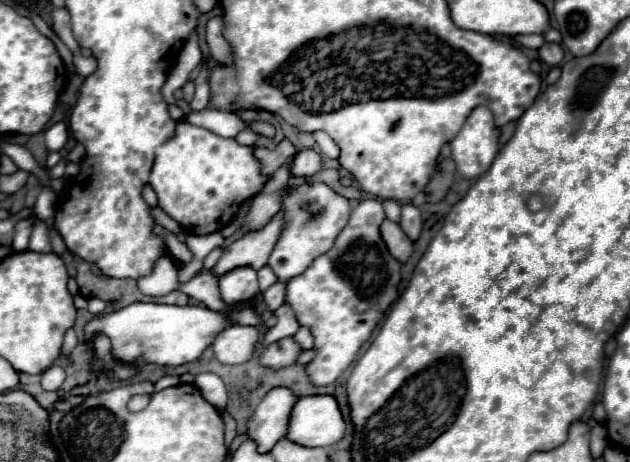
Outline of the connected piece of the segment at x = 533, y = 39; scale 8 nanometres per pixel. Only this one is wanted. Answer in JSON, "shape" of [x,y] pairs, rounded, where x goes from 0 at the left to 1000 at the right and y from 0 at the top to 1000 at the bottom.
{"shape":[[[821,76],[821,80],[814,80],[814,89],[830,102],[840,102],[840,106],[856,106],[865,93],[865,84],[859,76]]]}

